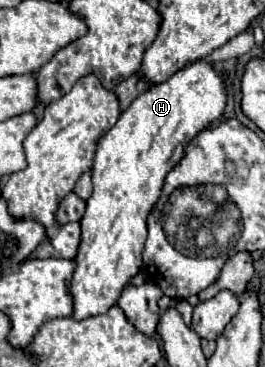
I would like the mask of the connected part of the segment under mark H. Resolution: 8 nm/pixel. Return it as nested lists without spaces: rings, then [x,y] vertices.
[[[194,61],[192,65],[176,71],[164,83],[150,85],[140,93],[132,105],[120,115],[116,125],[98,141],[92,167],[94,193],[86,203],[86,213],[80,221],[82,243],[76,255],[76,271],[70,283],[70,293],[74,297],[74,319],[86,319],[106,313],[116,305],[122,289],[142,267],[142,249],[146,241],[146,217],[162,193],[166,175],[180,163],[186,143],[204,131],[212,121],[216,121],[226,107],[226,73],[216,71],[208,61]]]

